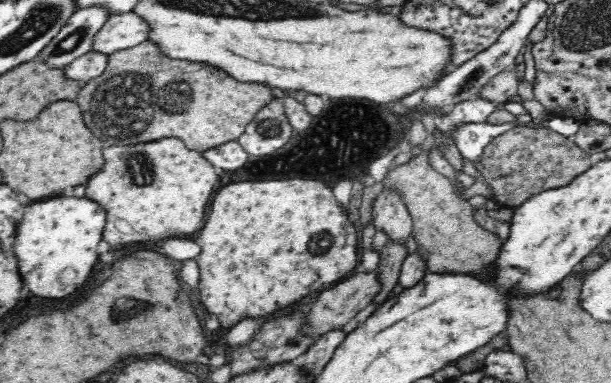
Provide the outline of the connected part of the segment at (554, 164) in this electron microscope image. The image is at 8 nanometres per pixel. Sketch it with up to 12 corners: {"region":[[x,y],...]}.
{"region":[[516,126],[473,165],[515,208],[592,166],[572,137]]}

